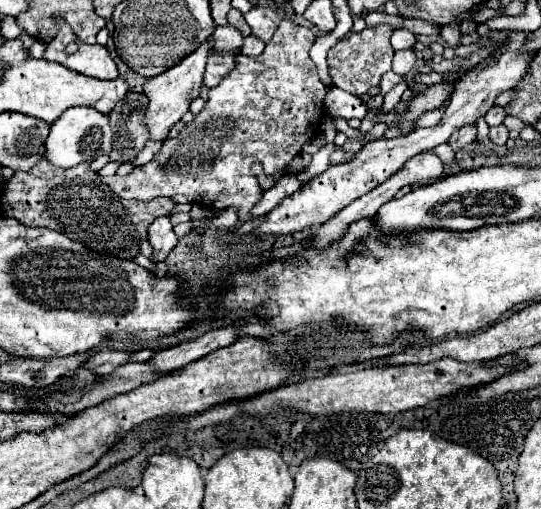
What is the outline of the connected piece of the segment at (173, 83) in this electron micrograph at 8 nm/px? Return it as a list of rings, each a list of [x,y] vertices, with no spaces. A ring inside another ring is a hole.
[[[205,40],[199,46],[199,50],[191,52],[179,64],[175,64],[169,70],[165,70],[163,74],[147,80],[143,92],[149,98],[149,108],[147,108],[145,122],[149,126],[151,140],[165,140],[169,130],[173,128],[173,124],[179,122],[185,112],[189,112],[191,102],[199,96],[201,86],[203,86],[203,74],[205,74],[205,64],[207,64],[207,58],[209,58],[209,50],[211,50],[211,40]]]

